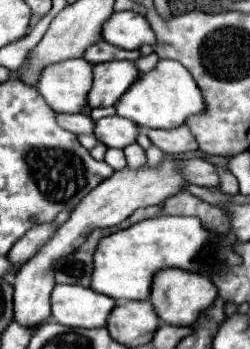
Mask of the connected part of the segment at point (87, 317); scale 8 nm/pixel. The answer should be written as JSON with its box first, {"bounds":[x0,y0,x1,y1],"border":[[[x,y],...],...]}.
{"bounds":[52,284,116,328],"border":[[[56,284],[52,292],[52,318],[64,326],[102,328],[116,300],[84,286]]]}

